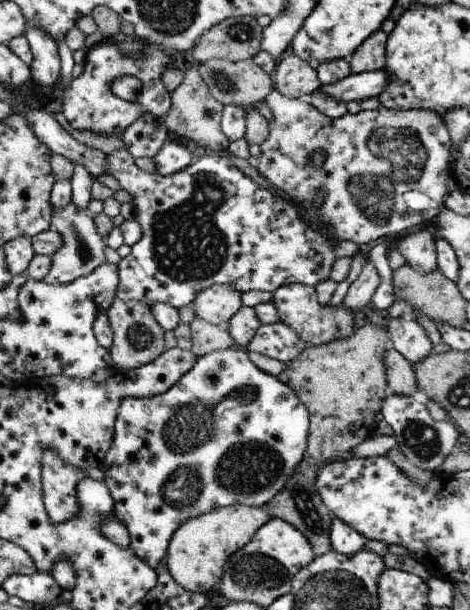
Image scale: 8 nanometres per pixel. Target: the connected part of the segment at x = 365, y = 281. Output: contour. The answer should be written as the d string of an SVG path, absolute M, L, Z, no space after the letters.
M367 258L360 275L356 281L351 283L342 303L346 307L350 307L354 311L354 314L361 318L361 310L371 302L380 283L380 275L375 265Z

